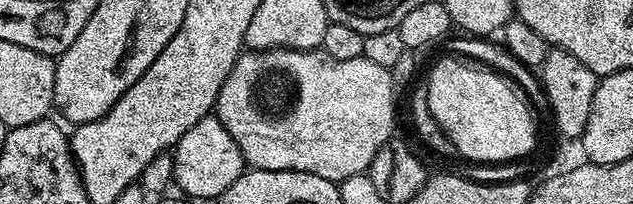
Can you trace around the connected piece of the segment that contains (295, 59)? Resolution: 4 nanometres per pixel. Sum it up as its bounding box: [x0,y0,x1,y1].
[216,50,396,184]

